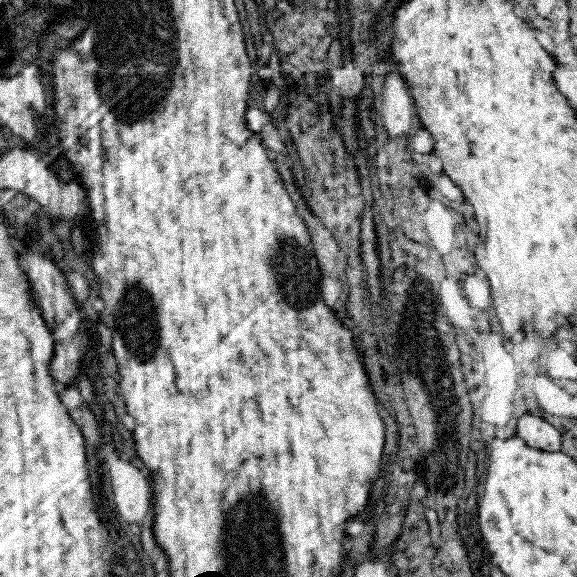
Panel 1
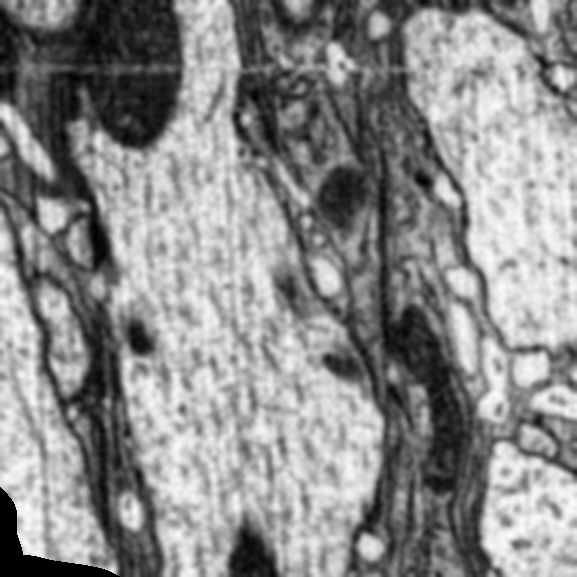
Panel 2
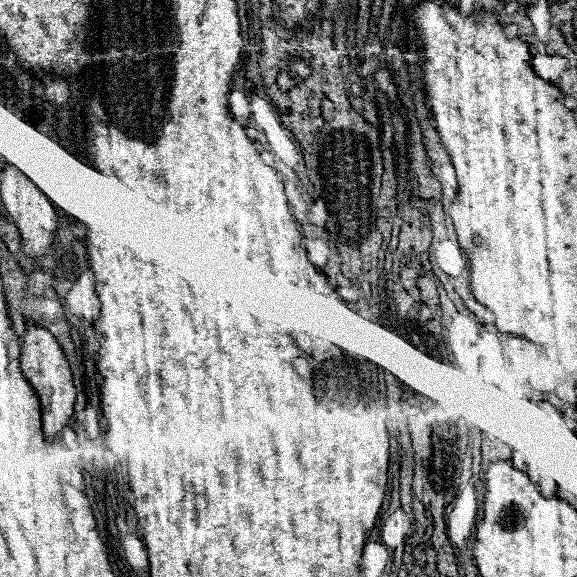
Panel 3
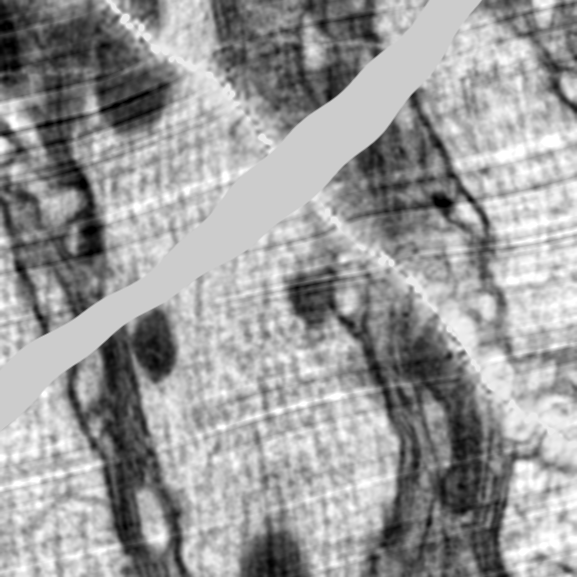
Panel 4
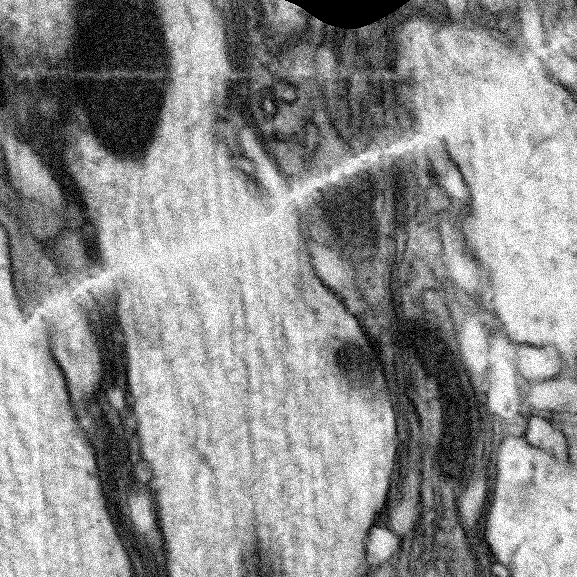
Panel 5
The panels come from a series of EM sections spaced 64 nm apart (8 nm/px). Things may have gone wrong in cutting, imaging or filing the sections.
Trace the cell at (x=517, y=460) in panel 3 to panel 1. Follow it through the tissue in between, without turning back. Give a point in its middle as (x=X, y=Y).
(x=537, y=433)

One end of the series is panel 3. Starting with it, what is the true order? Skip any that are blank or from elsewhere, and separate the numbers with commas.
3, 5, 2, 4, 1

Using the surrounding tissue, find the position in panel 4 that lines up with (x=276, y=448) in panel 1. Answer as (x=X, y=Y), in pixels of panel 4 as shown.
(x=294, y=466)

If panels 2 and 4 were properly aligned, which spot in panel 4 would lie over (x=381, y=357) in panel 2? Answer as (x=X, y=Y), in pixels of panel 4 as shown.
(x=395, y=370)

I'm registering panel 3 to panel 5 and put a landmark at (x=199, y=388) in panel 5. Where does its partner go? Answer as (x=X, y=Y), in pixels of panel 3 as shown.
(x=172, y=413)

